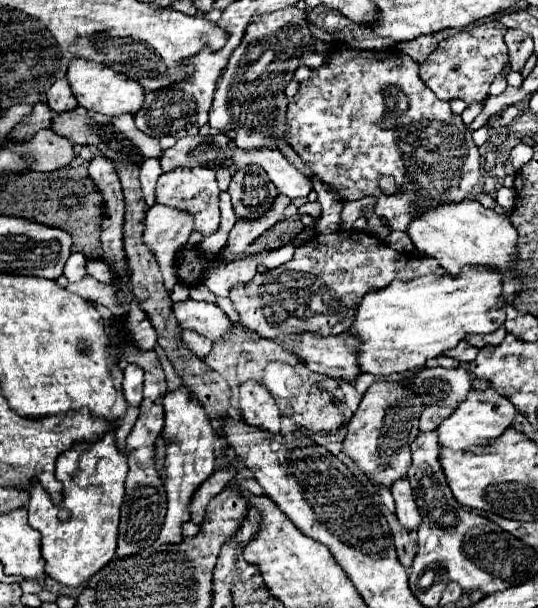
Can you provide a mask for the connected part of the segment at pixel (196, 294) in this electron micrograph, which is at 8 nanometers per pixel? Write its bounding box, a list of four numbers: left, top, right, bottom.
[189,284,216,303]

